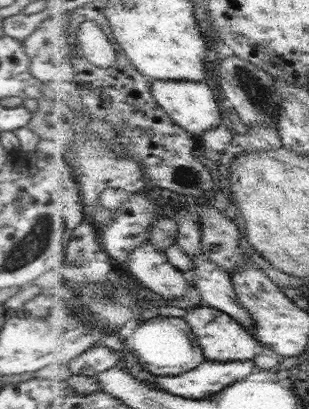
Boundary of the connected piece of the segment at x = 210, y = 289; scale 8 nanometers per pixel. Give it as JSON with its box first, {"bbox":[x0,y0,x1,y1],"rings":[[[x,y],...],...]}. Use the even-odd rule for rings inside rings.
{"bbox":[189,254,256,335],"rings":[[[200,254],[191,259],[196,268],[189,276],[202,294],[202,304],[228,311],[228,314],[239,319],[253,335],[256,335],[256,317],[252,317],[252,311],[242,305],[239,294],[236,293],[233,274],[224,270],[208,254]]]}

